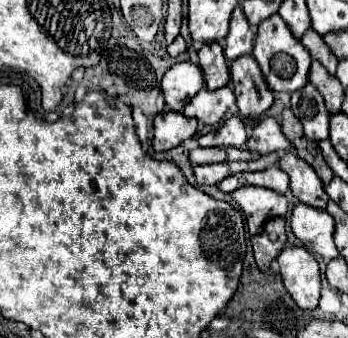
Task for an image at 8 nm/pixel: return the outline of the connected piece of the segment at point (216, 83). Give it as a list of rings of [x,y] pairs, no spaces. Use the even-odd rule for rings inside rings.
[[[207,43],[199,51],[199,67],[205,77],[205,85],[209,89],[219,89],[229,83],[229,69],[225,65],[223,49],[217,43]]]

